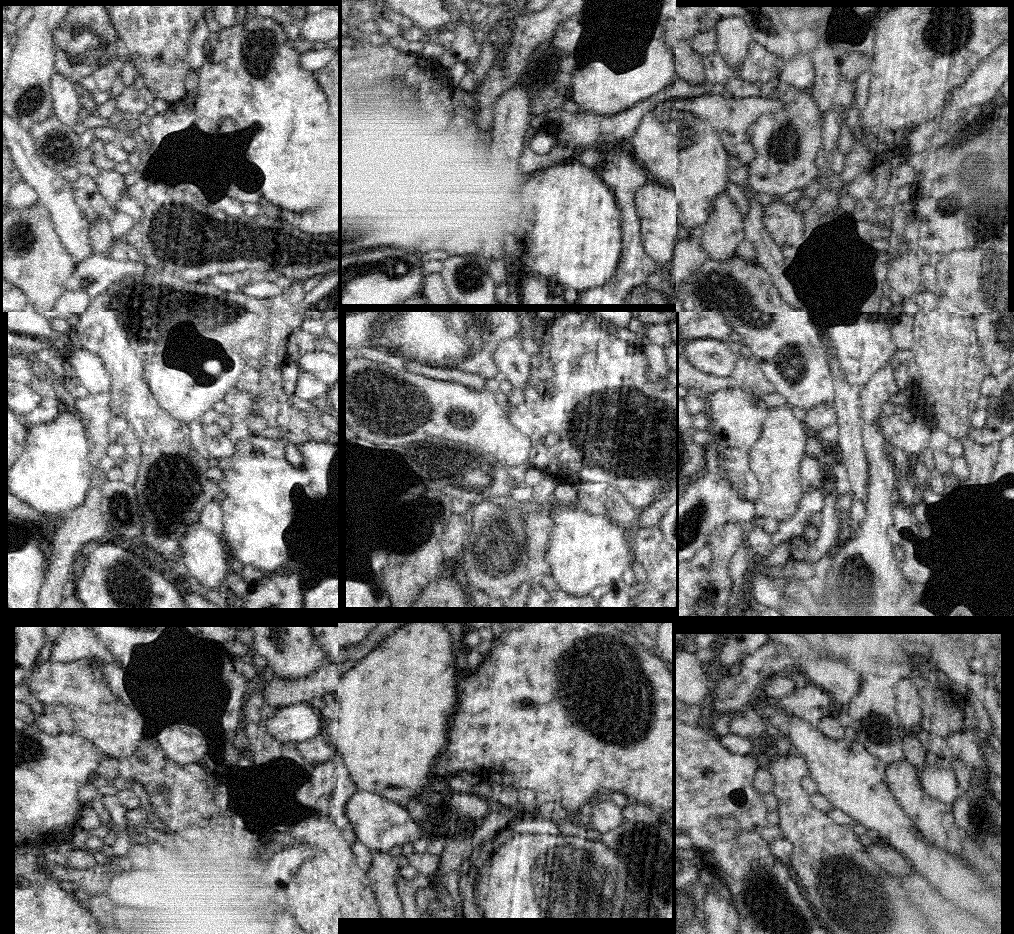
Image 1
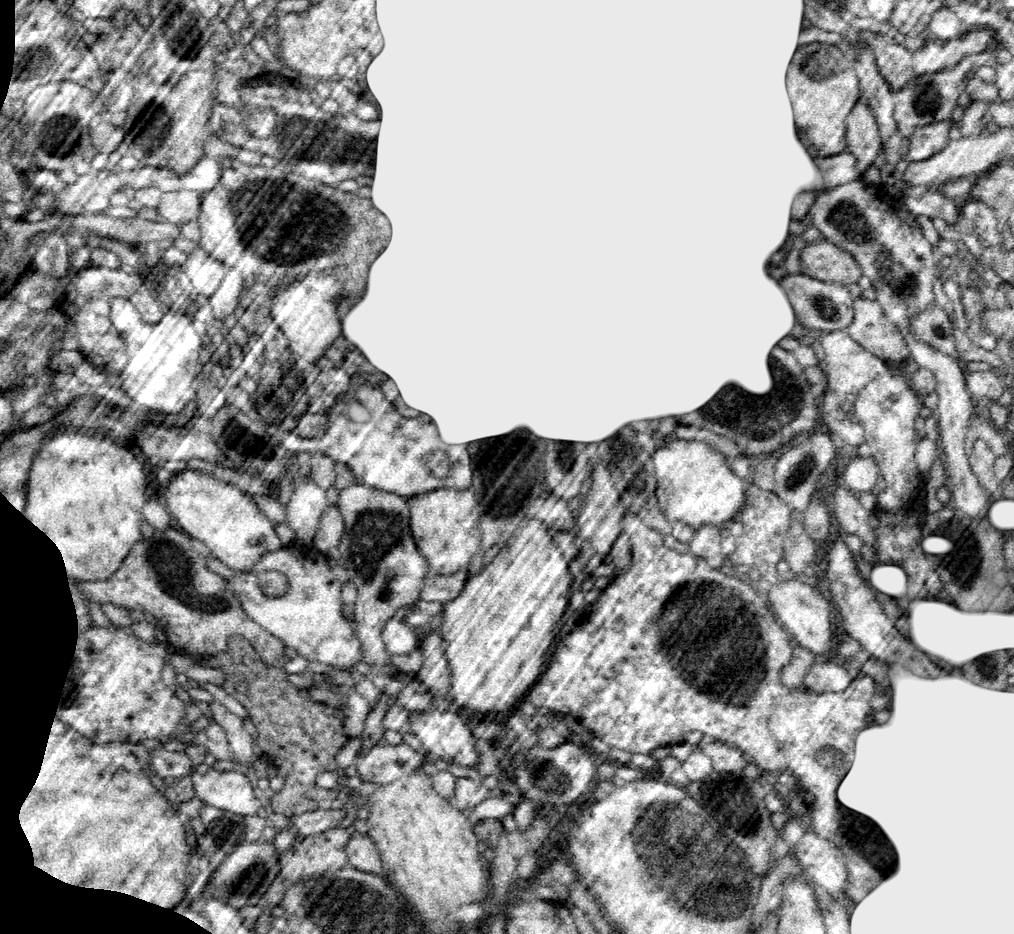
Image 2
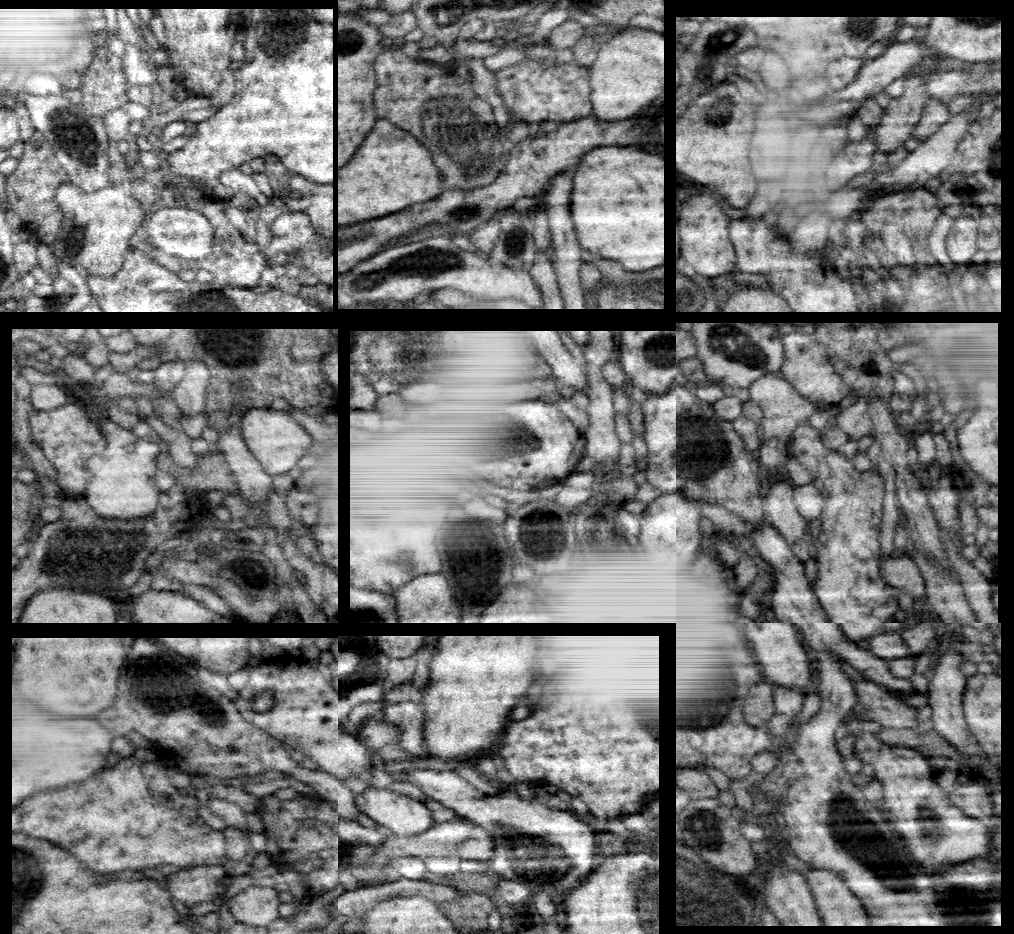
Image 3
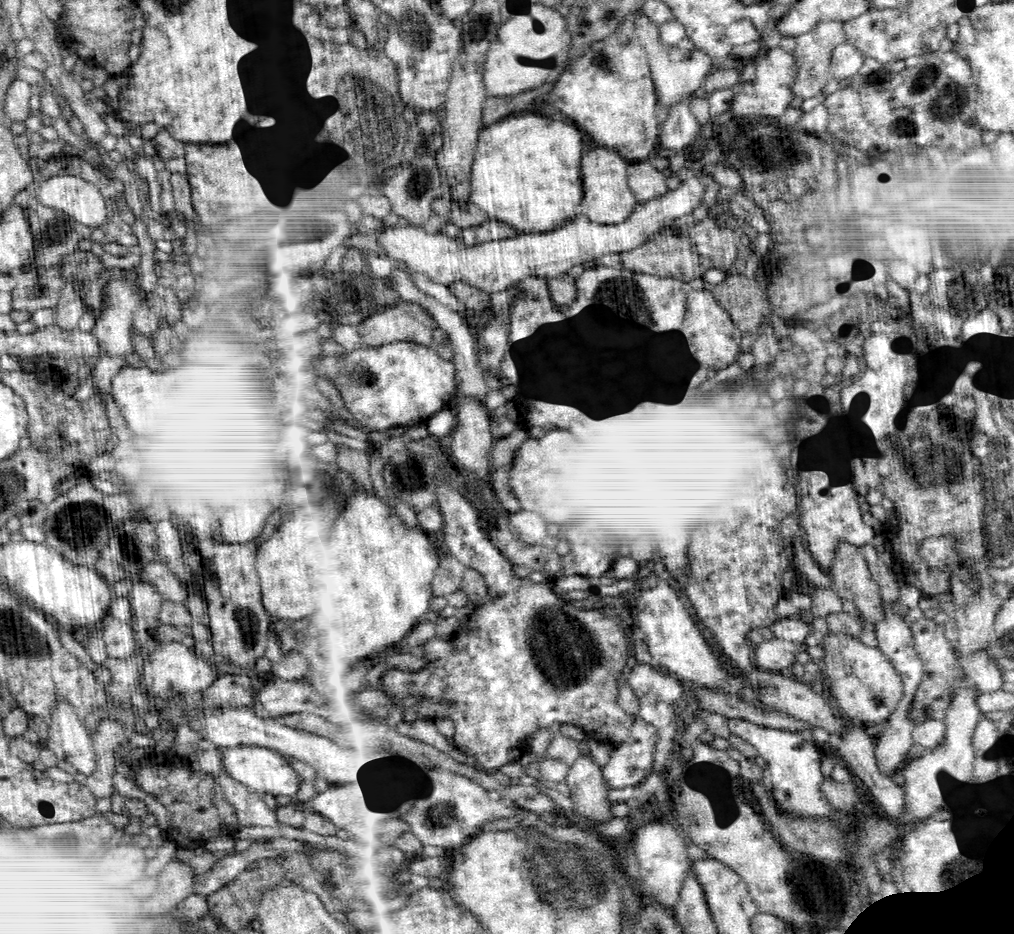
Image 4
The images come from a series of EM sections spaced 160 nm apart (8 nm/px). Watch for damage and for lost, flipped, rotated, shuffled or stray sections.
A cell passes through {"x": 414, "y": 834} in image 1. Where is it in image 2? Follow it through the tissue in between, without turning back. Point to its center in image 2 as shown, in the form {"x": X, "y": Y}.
{"x": 444, "y": 735}

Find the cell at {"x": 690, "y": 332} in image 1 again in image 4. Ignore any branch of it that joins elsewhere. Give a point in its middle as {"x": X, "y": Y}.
{"x": 669, "y": 254}

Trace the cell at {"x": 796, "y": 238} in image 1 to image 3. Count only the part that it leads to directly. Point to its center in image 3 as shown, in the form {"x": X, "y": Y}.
{"x": 855, "y": 158}

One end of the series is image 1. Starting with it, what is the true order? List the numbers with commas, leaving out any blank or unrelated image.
1, 2, 3, 4

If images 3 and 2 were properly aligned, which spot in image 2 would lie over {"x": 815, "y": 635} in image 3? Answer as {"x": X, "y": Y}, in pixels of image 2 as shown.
{"x": 851, "y": 613}

